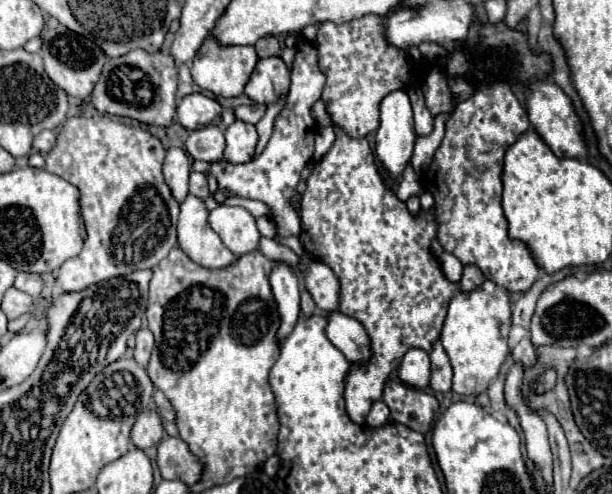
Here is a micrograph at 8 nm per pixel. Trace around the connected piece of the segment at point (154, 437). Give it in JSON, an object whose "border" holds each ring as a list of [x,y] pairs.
{"border":[[[143,411],[131,429],[131,443],[137,449],[149,449],[159,445],[161,437],[163,437],[161,417],[155,411]]]}

